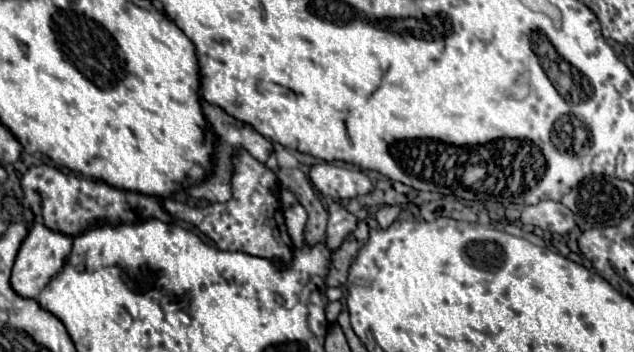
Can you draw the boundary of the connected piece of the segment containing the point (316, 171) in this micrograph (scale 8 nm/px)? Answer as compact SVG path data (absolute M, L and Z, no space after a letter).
M315 164L309 172L313 186L323 196L333 198L349 198L349 196L363 196L373 190L373 182L361 170L349 170L335 164Z

